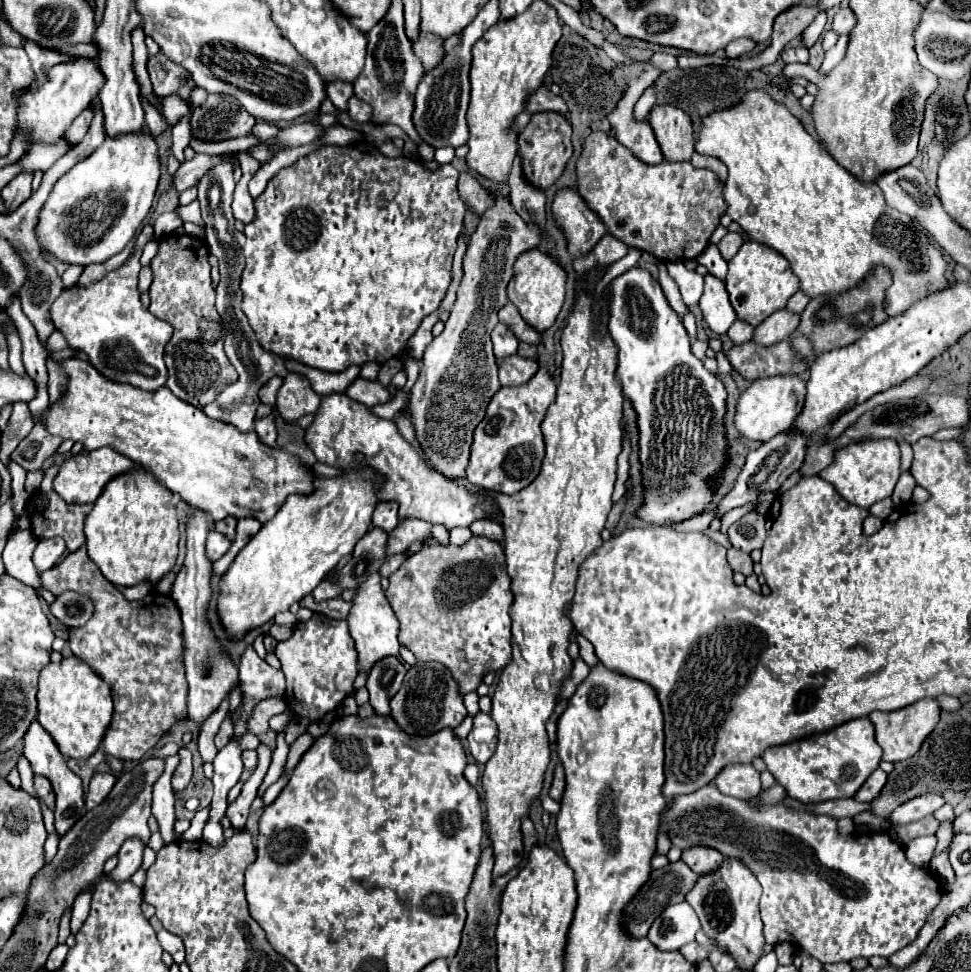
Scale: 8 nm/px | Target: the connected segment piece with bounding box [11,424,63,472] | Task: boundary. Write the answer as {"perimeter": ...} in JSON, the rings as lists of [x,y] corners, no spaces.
{"perimeter":[[[35,424],[31,434],[19,442],[15,452],[11,454],[13,462],[23,466],[25,470],[33,472],[43,466],[43,462],[61,446],[61,438],[53,436],[45,430],[45,426]]]}

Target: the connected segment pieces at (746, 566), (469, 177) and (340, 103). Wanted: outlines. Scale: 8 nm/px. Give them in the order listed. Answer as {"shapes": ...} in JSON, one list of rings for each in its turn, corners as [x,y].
{"shapes":[[[[729,548],[727,550],[727,560],[729,560],[729,566],[735,570],[735,572],[741,572],[745,576],[753,574],[753,560],[747,552],[741,552],[741,550],[735,550],[735,548]]],[[[461,172],[461,176],[459,176],[459,194],[461,194],[461,200],[465,202],[465,206],[475,216],[481,216],[483,210],[491,206],[489,194],[485,192],[485,188],[479,184],[479,180],[471,172]]],[[[331,82],[325,86],[325,92],[339,110],[347,110],[347,100],[353,96],[353,86],[347,82]]]]}

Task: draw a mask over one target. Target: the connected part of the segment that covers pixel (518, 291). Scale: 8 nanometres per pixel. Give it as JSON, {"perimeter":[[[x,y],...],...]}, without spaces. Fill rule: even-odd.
{"perimeter":[[[533,248],[533,250],[523,252],[515,260],[513,276],[507,286],[507,296],[509,296],[509,302],[513,302],[517,306],[523,320],[529,326],[533,326],[537,332],[543,332],[549,326],[553,326],[553,322],[563,306],[565,282],[567,282],[565,270],[557,262],[553,262],[553,258],[549,258],[549,254],[543,254],[541,250]]]}

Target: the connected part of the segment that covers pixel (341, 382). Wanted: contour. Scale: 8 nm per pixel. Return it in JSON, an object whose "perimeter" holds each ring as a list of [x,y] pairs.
{"perimeter":[[[285,358],[285,368],[289,372],[301,372],[309,378],[311,382],[311,388],[319,394],[319,396],[325,396],[325,394],[332,393],[344,393],[345,388],[359,376],[359,366],[349,366],[345,372],[339,372],[339,374],[331,374],[331,372],[323,372],[323,370],[315,370],[315,368],[309,368],[301,362],[295,362],[295,360],[289,360]]]}

